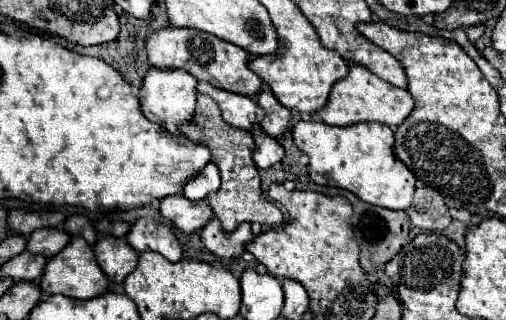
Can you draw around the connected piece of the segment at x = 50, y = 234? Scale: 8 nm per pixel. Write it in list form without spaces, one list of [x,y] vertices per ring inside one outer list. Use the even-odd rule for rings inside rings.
[[[38,229],[28,237],[28,245],[26,251],[34,253],[34,255],[42,255],[46,259],[54,257],[54,253],[58,253],[66,243],[70,241],[68,233],[64,233],[62,229]]]

